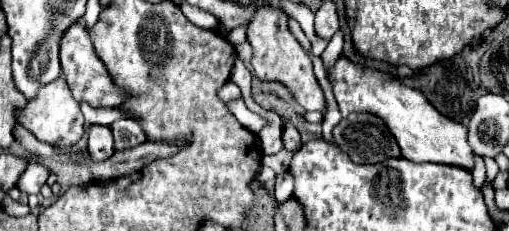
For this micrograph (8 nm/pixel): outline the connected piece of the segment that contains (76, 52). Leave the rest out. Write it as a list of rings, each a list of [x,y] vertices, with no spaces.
[[[76,23],[72,25],[64,39],[60,41],[60,63],[62,63],[62,75],[68,83],[68,87],[74,93],[76,101],[86,101],[92,107],[120,107],[126,99],[124,91],[114,83],[114,79],[108,75],[108,69],[104,67],[104,63],[100,63],[90,33],[86,31],[84,23]]]

